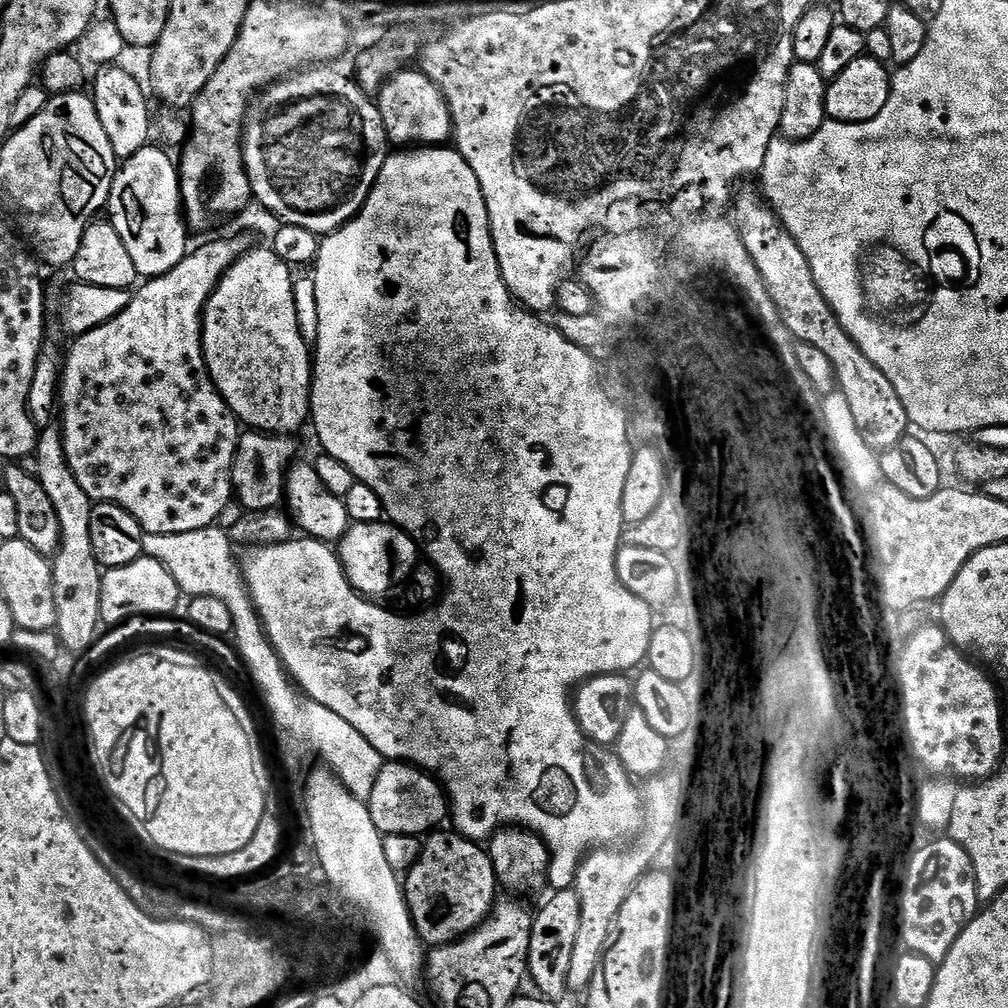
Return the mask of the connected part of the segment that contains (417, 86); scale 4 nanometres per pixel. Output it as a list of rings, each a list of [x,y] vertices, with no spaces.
[[[401,70],[381,84],[374,103],[380,110],[380,124],[389,141],[397,140],[400,146],[428,146],[432,140],[447,135],[448,116],[444,116],[444,104],[436,96],[435,82],[425,72],[408,71]]]

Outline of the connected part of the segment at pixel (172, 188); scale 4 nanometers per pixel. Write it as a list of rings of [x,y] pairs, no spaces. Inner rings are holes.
[[[152,147],[140,148],[119,165],[106,197],[107,219],[118,230],[118,238],[130,250],[137,273],[144,278],[169,272],[190,251],[190,234],[182,223],[177,165],[162,149]]]

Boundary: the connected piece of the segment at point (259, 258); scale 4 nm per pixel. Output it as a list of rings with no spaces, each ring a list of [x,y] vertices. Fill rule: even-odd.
[[[253,246],[239,260],[235,260],[222,277],[222,291],[219,296],[221,295],[220,300],[224,305],[213,303],[202,316],[204,364],[208,368],[208,375],[215,382],[216,389],[230,406],[237,421],[258,432],[294,434],[310,420],[314,356],[298,326],[298,310],[294,310],[292,293],[293,279],[293,269],[282,262],[282,258],[278,258],[271,247]]]

